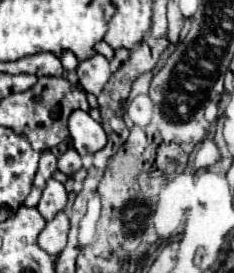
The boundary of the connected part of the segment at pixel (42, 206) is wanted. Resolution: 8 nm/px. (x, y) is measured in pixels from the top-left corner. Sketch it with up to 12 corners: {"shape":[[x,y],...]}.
{"shape":[[58,180],[46,182],[38,212],[52,220],[64,210],[66,188]]}

